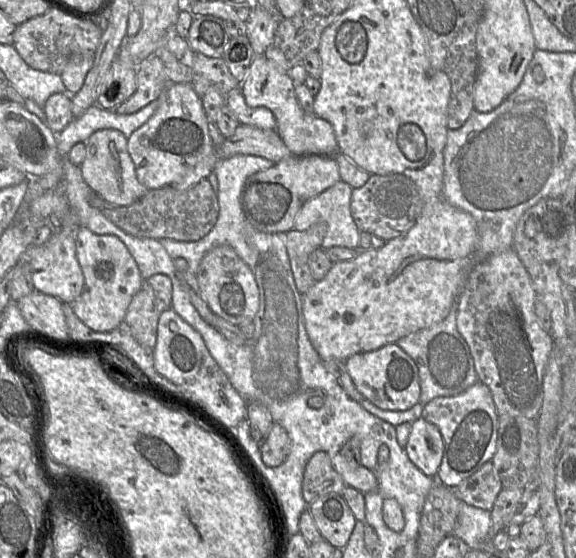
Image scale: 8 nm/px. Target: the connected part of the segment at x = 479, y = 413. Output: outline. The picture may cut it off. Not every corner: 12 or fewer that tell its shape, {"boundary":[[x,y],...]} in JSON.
{"boundary":[[480,381],[432,399],[435,477],[455,489],[494,456],[499,415]]}

